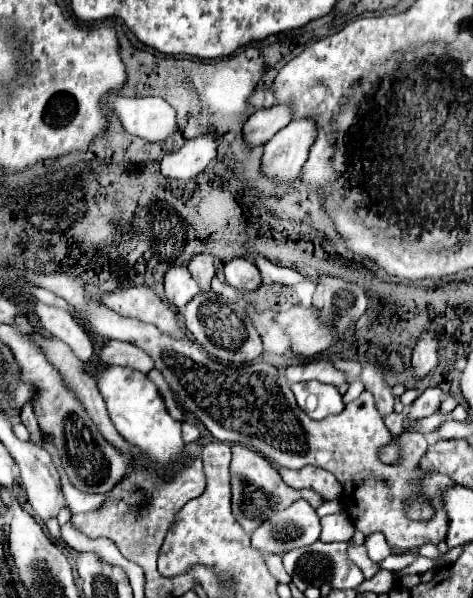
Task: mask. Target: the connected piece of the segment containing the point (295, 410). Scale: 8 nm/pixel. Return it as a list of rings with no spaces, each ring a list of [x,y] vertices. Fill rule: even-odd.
[[[24,270],[22,276],[28,282],[46,288],[76,306],[76,310],[82,312],[80,316],[84,318],[86,326],[98,336],[124,340],[142,348],[156,362],[156,368],[164,374],[166,382],[180,398],[182,406],[194,412],[216,440],[248,446],[254,452],[262,454],[274,466],[298,470],[312,464],[332,472],[342,484],[342,500],[346,500],[342,504],[356,530],[364,532],[366,536],[382,532],[388,546],[398,552],[416,552],[424,544],[438,546],[446,540],[448,518],[446,510],[442,510],[444,506],[441,491],[444,492],[446,488],[456,484],[448,476],[439,473],[427,473],[421,480],[414,479],[418,460],[428,448],[426,436],[418,432],[404,432],[400,436],[394,436],[386,428],[382,416],[376,412],[370,392],[362,392],[358,400],[346,404],[342,414],[328,416],[316,422],[308,418],[296,404],[296,398],[282,370],[268,362],[256,360],[232,368],[224,366],[212,360],[208,352],[204,352],[196,342],[186,336],[174,338],[160,332],[152,324],[118,316],[98,300],[90,298],[84,286],[66,272],[42,274]],[[390,442],[398,442],[400,456],[394,464],[384,464],[378,458],[378,452]],[[415,491],[420,491],[430,500],[436,510],[434,520],[414,522],[406,518],[405,501]]]

